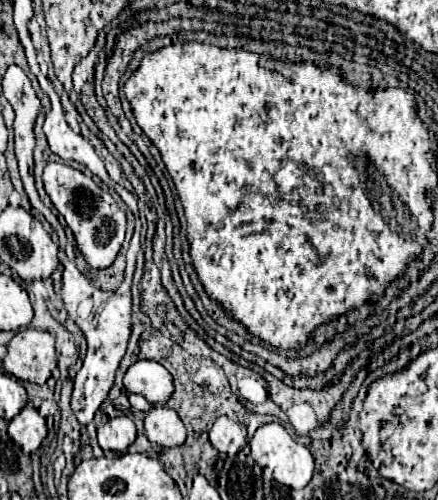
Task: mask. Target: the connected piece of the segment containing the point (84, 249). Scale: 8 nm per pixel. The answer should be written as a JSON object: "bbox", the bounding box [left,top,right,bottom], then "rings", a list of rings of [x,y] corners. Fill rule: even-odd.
{"bbox":[43,162,127,270],"rings":[[[49,162],[43,172],[43,182],[45,182],[45,190],[47,190],[53,206],[67,220],[67,226],[71,228],[77,248],[85,256],[87,264],[97,270],[109,268],[123,246],[125,226],[127,226],[125,212],[117,206],[117,202],[111,198],[109,192],[101,190],[93,182],[91,176],[87,176],[81,170],[75,170],[67,164]]]}

